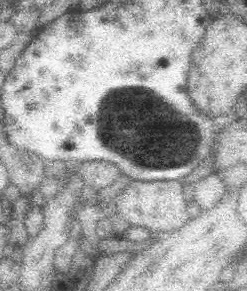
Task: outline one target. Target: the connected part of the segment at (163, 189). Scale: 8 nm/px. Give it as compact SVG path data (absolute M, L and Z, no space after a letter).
M133 180L133 183L129 183L125 189L121 188L121 193L116 197L117 211L133 225L145 227L149 231L173 231L173 229L179 229L189 219L185 196L179 181L151 183L151 181Z

